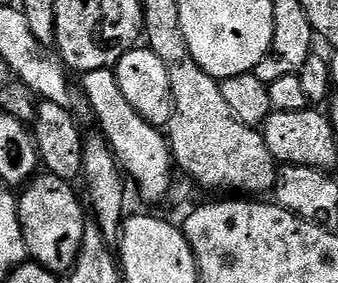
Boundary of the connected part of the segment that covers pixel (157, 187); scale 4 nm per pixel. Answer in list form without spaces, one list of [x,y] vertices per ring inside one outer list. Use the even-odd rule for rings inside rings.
[[[94,69],[83,72],[84,87],[82,83],[82,94],[87,106],[92,107],[94,114],[100,118],[99,130],[103,138],[108,140],[113,155],[119,161],[121,168],[129,180],[136,182],[140,195],[150,202],[156,203],[168,195],[172,187],[172,171],[174,172],[174,160],[172,149],[168,145],[165,132],[161,128],[150,125],[126,101],[122,89],[118,89],[115,70]]]

